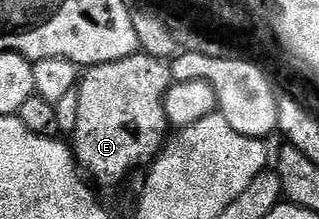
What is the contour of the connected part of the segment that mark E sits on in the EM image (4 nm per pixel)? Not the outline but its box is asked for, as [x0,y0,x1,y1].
[73,53,171,187]

